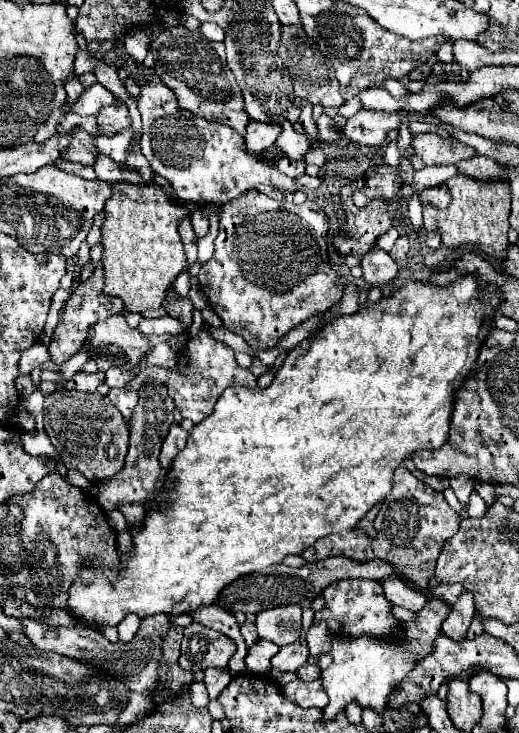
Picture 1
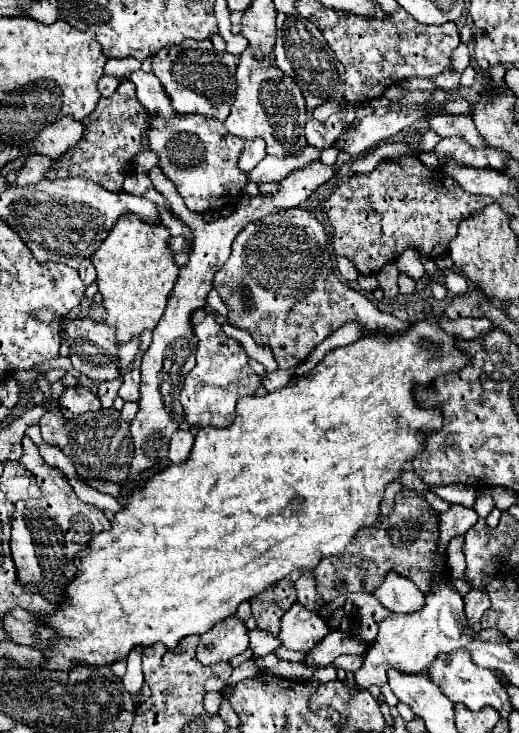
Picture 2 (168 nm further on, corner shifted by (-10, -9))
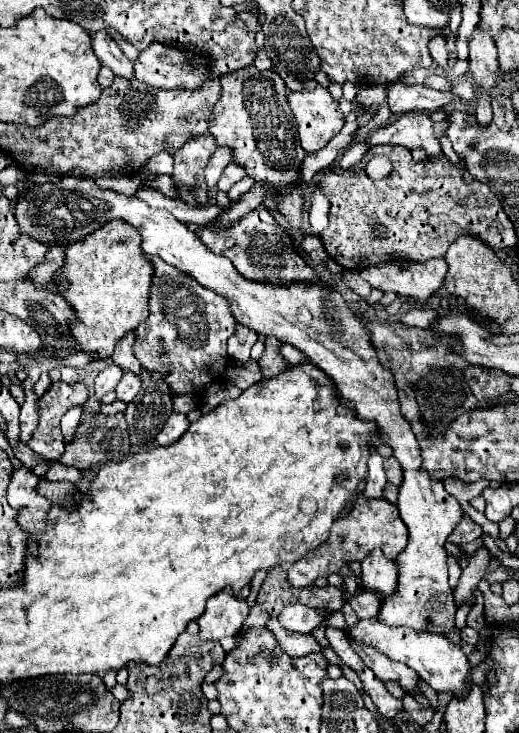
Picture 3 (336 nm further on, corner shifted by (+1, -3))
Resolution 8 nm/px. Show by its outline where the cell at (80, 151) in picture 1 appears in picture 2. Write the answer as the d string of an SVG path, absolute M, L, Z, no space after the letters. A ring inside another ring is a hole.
M123 81L111 97L101 97L97 109L85 119L85 133L79 143L71 147L71 151L57 157L45 177L53 181L85 175L109 191L121 192L125 175L133 170L129 161L141 153L141 137L149 127L151 117L147 109L137 101L135 85L131 81Z

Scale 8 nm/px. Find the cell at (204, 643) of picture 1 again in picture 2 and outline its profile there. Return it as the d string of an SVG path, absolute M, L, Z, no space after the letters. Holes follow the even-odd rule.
M227 617L213 625L211 631L201 635L201 643L197 647L197 659L203 665L231 661L235 655L243 653L249 647L247 627L239 617Z

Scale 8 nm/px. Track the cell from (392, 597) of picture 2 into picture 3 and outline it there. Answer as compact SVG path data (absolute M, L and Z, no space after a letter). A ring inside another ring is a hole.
M374 549L362 561L362 581L366 591L374 593L380 601L392 597L392 593L396 593L396 581L398 581L396 563L386 559L380 549Z

